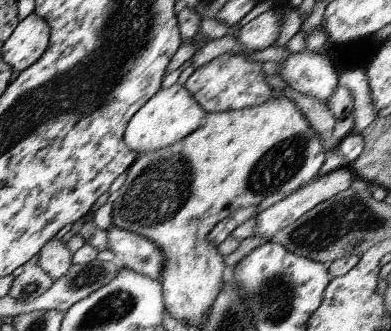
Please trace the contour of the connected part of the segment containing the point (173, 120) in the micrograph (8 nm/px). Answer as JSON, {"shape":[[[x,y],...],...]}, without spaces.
{"shape":[[[176,82],[167,89],[160,89],[137,113],[133,114],[125,128],[124,140],[129,149],[139,155],[158,150],[174,144],[199,129],[199,126],[203,125],[205,116],[206,111],[199,102],[184,85]]]}

